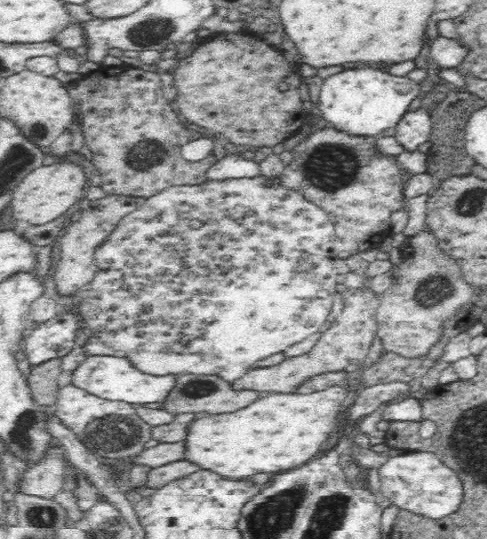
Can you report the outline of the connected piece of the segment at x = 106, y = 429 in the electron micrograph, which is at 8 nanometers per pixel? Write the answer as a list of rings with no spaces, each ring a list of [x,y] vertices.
[[[68,380],[57,391],[57,416],[70,427],[93,451],[112,451],[135,445],[144,445],[152,438],[152,428],[137,414],[137,407],[126,401],[104,399],[85,389],[76,387]]]

